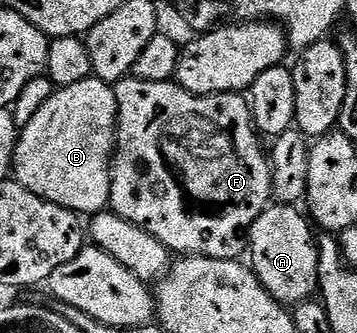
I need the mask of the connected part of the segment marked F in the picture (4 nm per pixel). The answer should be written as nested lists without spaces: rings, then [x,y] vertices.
[[[126,76],[113,86],[118,100],[116,150],[112,158],[112,178],[110,180],[110,198],[108,205],[112,213],[123,216],[123,220],[131,220],[131,224],[139,224],[155,240],[159,240],[170,252],[177,256],[194,258],[214,258],[215,260],[237,260],[250,249],[249,230],[255,220],[270,205],[273,198],[273,171],[270,159],[261,151],[262,139],[253,125],[253,111],[244,93],[240,94],[208,94],[199,96],[187,92],[176,81],[152,82]]]

